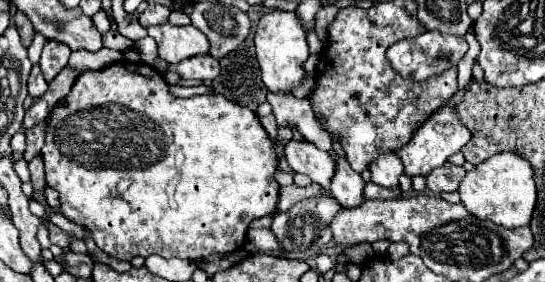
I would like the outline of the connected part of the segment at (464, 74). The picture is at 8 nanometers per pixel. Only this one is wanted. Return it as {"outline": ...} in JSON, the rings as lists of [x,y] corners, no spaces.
{"outline":[[[467,33],[465,39],[467,39],[467,43],[469,43],[469,51],[467,51],[467,55],[465,55],[465,57],[459,61],[459,65],[457,65],[457,69],[459,69],[459,77],[457,77],[457,81],[459,81],[459,91],[469,85],[473,61],[477,59],[477,53],[479,53],[479,43],[477,43],[475,35],[473,35],[473,33]]]}

